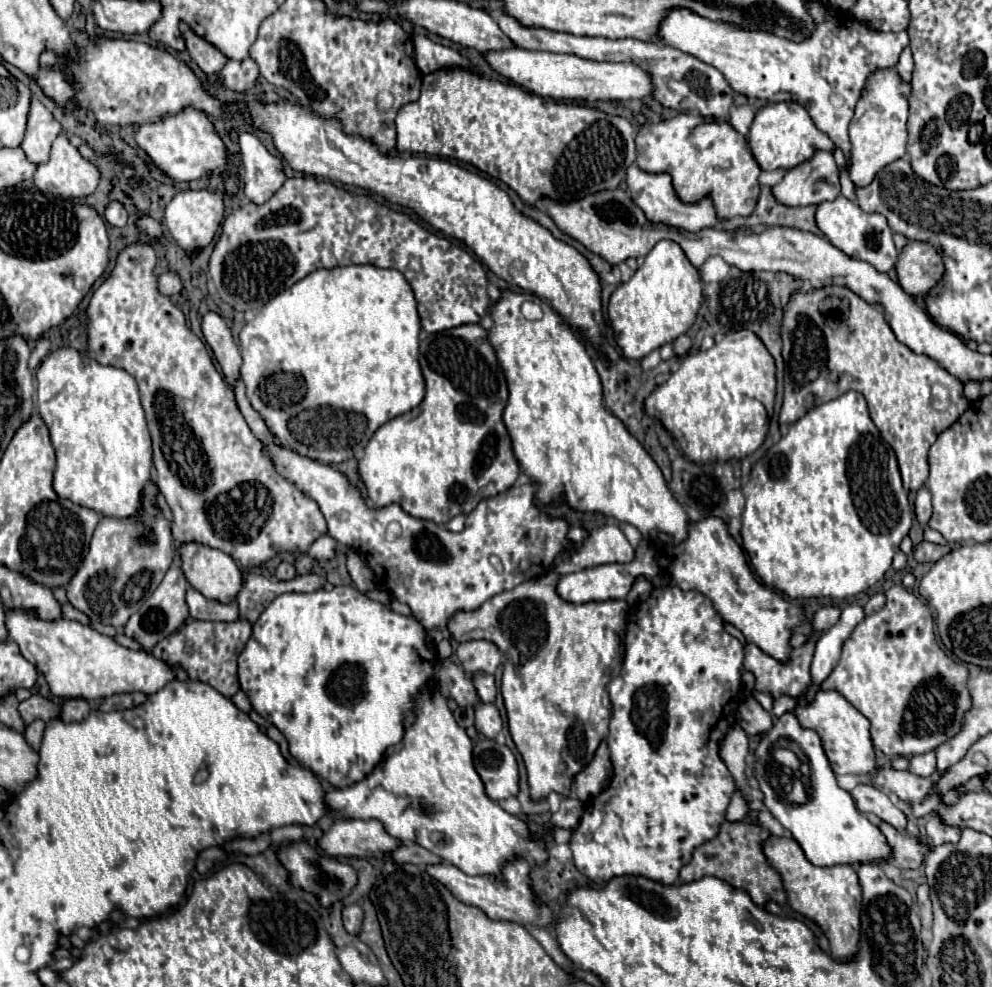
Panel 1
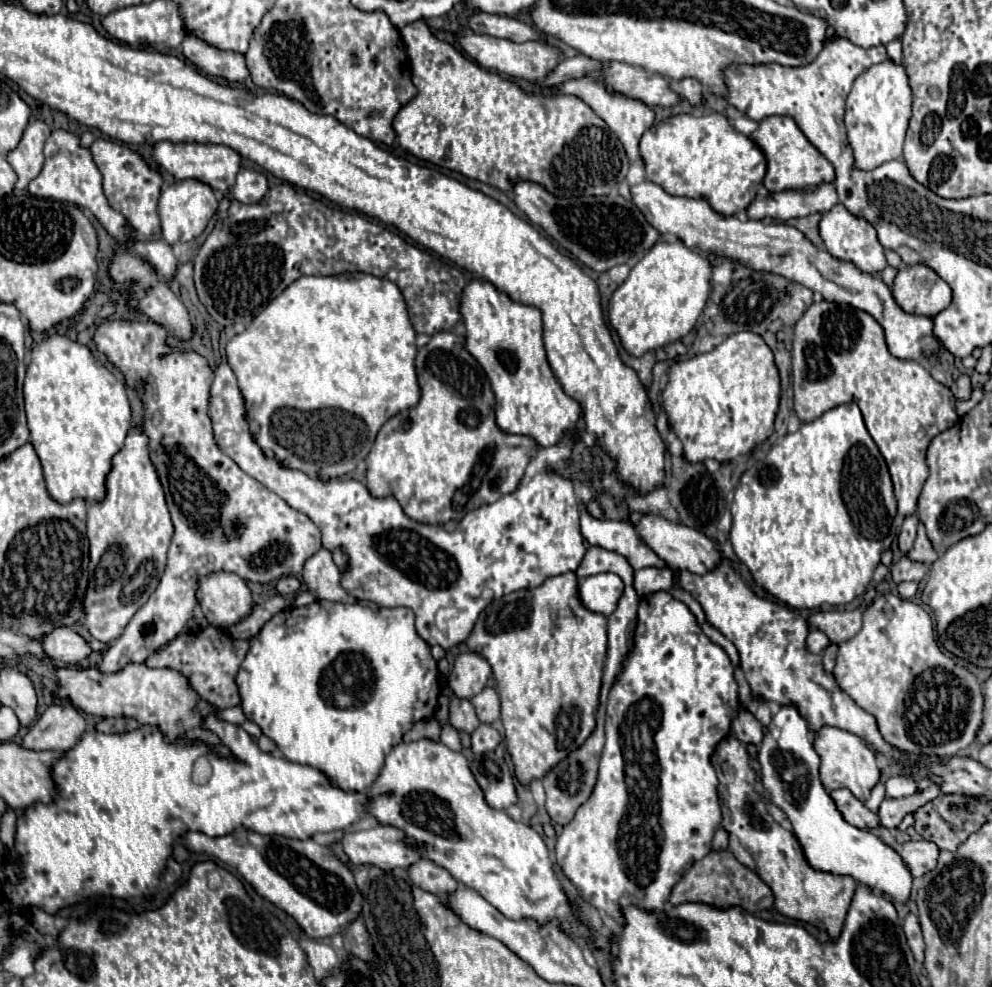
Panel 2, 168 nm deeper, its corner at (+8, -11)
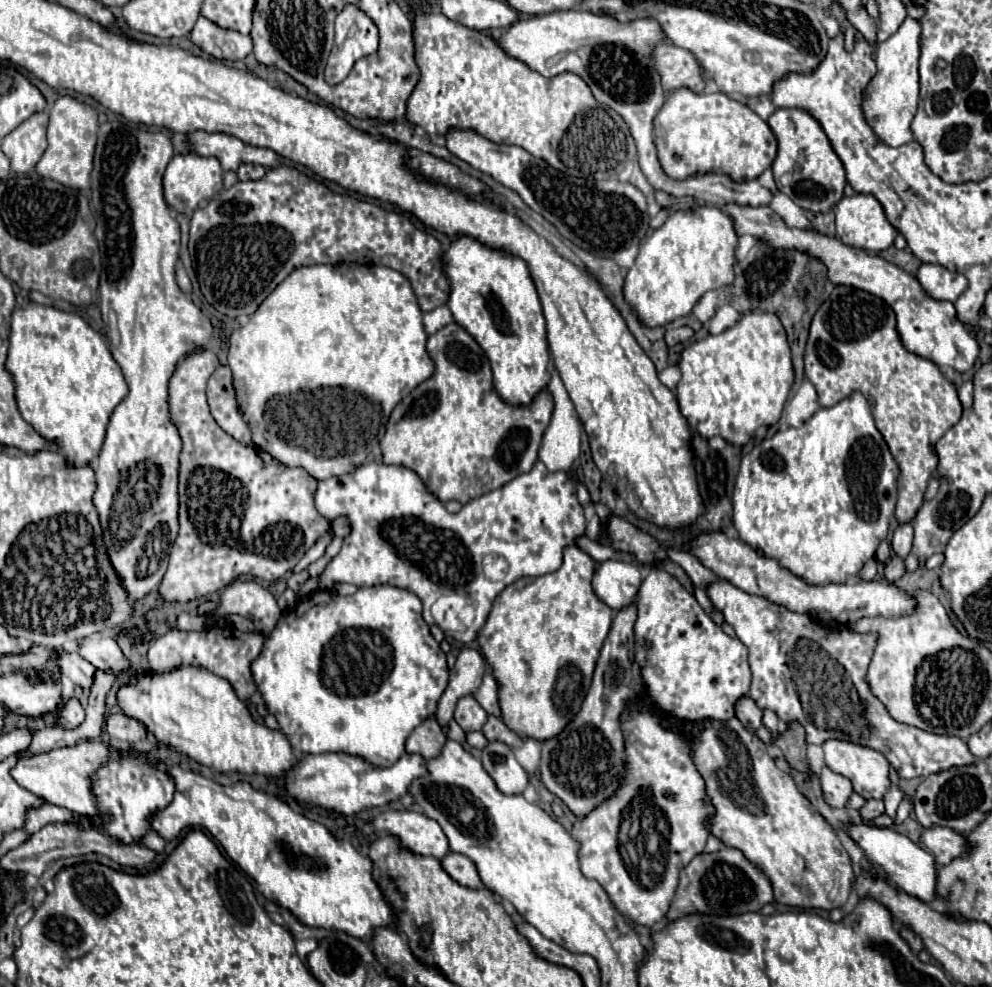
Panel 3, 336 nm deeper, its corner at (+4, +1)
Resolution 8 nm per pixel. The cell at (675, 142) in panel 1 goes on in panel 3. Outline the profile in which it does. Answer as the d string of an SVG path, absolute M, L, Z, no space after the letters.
M687 87L673 91L655 117L657 151L663 171L671 179L721 171L733 181L757 179L777 155L777 139L767 121L749 105L725 93L693 93Z

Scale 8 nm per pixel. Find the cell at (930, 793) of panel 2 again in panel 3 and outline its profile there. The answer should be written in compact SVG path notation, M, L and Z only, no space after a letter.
M869 799L861 809L859 809L859 813L861 813L861 817L863 817L863 821L869 821L869 819L875 819L875 817L879 817L881 813L883 813L883 801L879 799Z

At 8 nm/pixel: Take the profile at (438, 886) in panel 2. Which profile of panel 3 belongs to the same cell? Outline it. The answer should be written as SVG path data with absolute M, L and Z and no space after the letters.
M449 853L441 861L441 865L457 883L461 883L465 887L471 887L471 889L481 889L483 887L481 879L479 879L479 873L477 873L477 867L469 857L459 855L459 853Z

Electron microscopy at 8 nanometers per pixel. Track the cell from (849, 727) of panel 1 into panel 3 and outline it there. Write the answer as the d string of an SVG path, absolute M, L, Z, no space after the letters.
M837 739L827 741L823 745L823 751L825 751L827 767L831 771L847 777L853 783L853 791L855 793L859 793L865 799L883 799L885 797L885 793L891 787L891 781L889 781L889 761L879 751L873 751L869 747L861 747L861 745L849 743L849 741L837 741Z

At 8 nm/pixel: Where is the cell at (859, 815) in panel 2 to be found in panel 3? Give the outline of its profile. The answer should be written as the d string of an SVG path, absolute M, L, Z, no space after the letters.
M823 767L821 775L819 775L819 781L821 781L823 799L831 807L845 807L849 795L853 793L853 787L851 787L849 779L845 779L843 775L833 773L829 767Z

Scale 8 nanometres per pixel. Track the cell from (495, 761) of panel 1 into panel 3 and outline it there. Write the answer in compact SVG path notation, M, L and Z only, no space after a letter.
M501 741L489 743L483 749L481 763L483 763L485 771L493 777L497 789L505 795L523 793L525 787L529 785L527 771L515 759L513 749Z

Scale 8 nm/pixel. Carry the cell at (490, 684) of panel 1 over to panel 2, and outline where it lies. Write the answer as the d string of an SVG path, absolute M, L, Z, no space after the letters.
M485 687L479 695L471 699L471 703L475 705L475 711L481 723L493 723L499 717L499 697L495 689Z

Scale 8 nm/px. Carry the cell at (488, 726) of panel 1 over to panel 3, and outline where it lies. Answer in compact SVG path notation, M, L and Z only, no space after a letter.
M489 715L485 727L483 727L483 735L489 739L489 741L503 741L507 743L509 747L521 747L523 745L523 737L517 735L515 731L511 731L501 719Z

